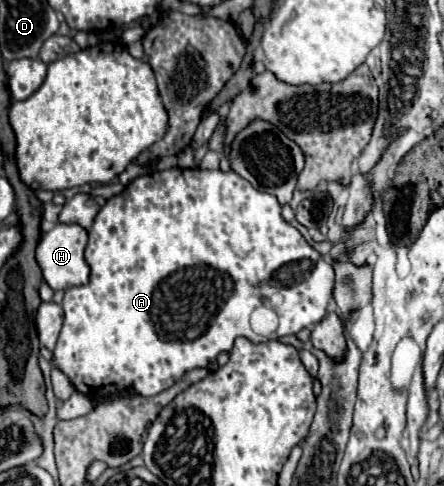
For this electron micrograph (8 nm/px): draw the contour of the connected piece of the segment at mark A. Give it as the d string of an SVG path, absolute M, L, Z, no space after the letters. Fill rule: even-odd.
M165 169L155 171L149 175L141 175L133 179L123 193L107 199L107 203L101 207L101 211L95 217L93 227L89 229L89 245L85 249L85 259L91 267L91 281L81 287L71 287L65 291L63 297L63 311L65 311L65 323L57 341L57 347L53 351L53 367L59 367L75 385L77 391L87 395L91 401L103 401L117 391L135 385L135 391L149 397L157 395L165 389L169 389L185 371L191 371L195 367L207 367L217 359L221 351L231 351L233 341L237 337L247 337L253 343L267 341L267 337L261 337L253 333L249 325L249 315L257 307L271 307L279 315L279 327L275 331L275 337L283 335L295 335L301 329L309 325L317 325L325 315L329 301L333 299L333 265L325 261L307 241L305 237L281 217L281 205L279 201L269 195L257 191L249 181L241 179L233 171L205 171L205 169Z

